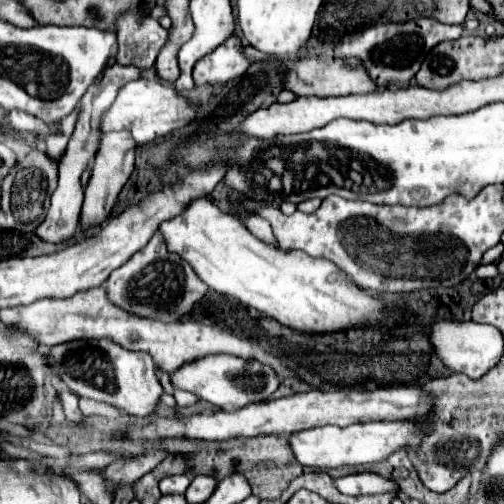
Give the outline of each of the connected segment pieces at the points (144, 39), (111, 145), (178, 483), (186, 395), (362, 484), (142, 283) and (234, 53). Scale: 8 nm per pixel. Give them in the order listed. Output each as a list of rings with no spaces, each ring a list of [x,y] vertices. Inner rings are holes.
[[[124,12],[122,16],[118,16],[116,32],[116,62],[122,66],[136,66],[140,70],[154,66],[154,60],[168,36],[152,16],[138,18],[134,12]]]
[[[106,132],[102,134],[102,142],[100,142],[100,150],[96,152],[96,160],[92,166],[92,176],[88,182],[88,188],[84,192],[84,206],[82,206],[82,230],[88,230],[100,222],[106,220],[106,216],[110,214],[116,196],[120,194],[122,186],[126,184],[126,180],[130,178],[132,170],[134,170],[134,154],[136,154],[136,146],[134,140],[128,132]]]
[[[186,474],[166,476],[160,480],[160,492],[162,494],[184,494],[188,484],[190,484],[190,478]]]
[[[174,388],[174,398],[176,398],[176,404],[178,406],[192,406],[198,402],[198,398],[190,392],[182,392],[180,388]]]
[[[350,474],[334,480],[334,486],[346,496],[362,496],[362,494],[382,494],[382,492],[398,492],[398,486],[392,480],[386,480],[378,474]]]
[[[156,232],[152,240],[142,250],[138,250],[126,264],[110,274],[104,286],[108,286],[108,298],[120,308],[162,322],[176,322],[182,314],[188,314],[192,306],[204,296],[202,280],[198,280],[186,260],[166,248],[160,232]]]
[[[230,36],[226,42],[222,42],[214,52],[200,58],[194,66],[194,84],[206,86],[206,84],[226,84],[230,80],[236,80],[246,74],[250,62],[242,54],[240,40],[236,36]]]

